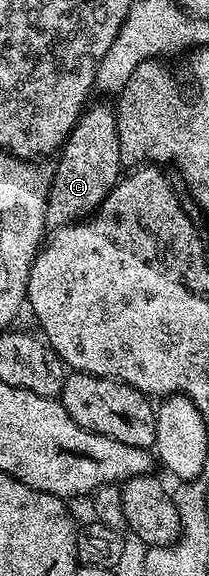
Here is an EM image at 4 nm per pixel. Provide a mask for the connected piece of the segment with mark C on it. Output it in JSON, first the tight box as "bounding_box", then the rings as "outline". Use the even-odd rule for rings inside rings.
{"bounding_box":[46,105,124,227],"outline":[[[87,105],[78,117],[74,131],[62,143],[57,155],[58,171],[53,171],[50,195],[46,198],[47,227],[71,226],[74,222],[90,217],[119,178],[123,177],[124,163],[120,156],[120,136],[116,132],[115,111],[113,105]]]}

